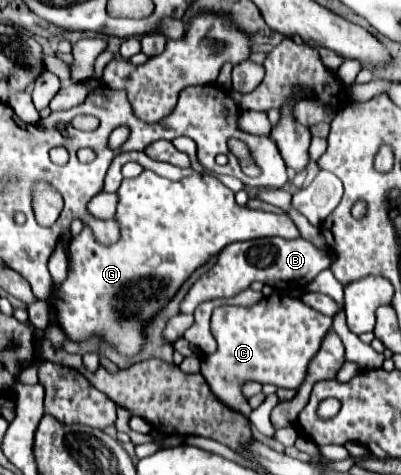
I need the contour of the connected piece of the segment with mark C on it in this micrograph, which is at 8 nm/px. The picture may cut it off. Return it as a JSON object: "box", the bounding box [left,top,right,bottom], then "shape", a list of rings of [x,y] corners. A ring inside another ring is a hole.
{"box":[201,294,331,416],"shape":[[[271,294],[251,308],[217,306],[211,316],[211,332],[219,348],[201,360],[201,374],[211,392],[225,402],[227,408],[249,416],[251,406],[241,394],[241,386],[247,380],[255,380],[259,384],[297,390],[305,378],[309,360],[317,354],[331,324],[325,314],[287,294]]]}

